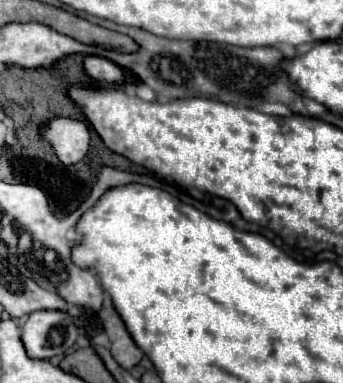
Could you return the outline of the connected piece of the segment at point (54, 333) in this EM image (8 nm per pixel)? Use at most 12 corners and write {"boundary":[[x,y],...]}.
{"boundary":[[35,311],[21,329],[31,359],[75,345],[77,317]]}

